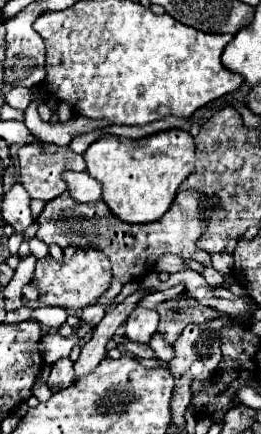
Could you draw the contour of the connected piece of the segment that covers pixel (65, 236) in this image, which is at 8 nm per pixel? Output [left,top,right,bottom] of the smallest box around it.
[35,191,211,327]

